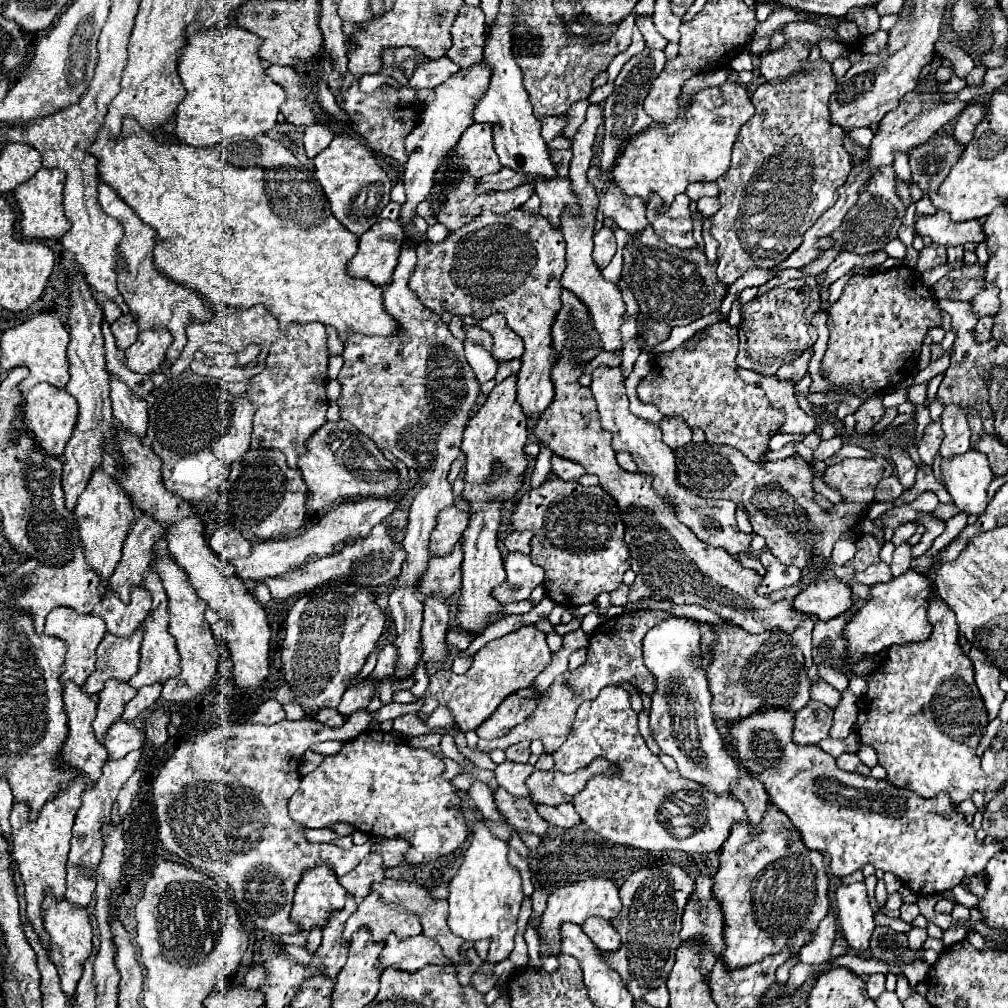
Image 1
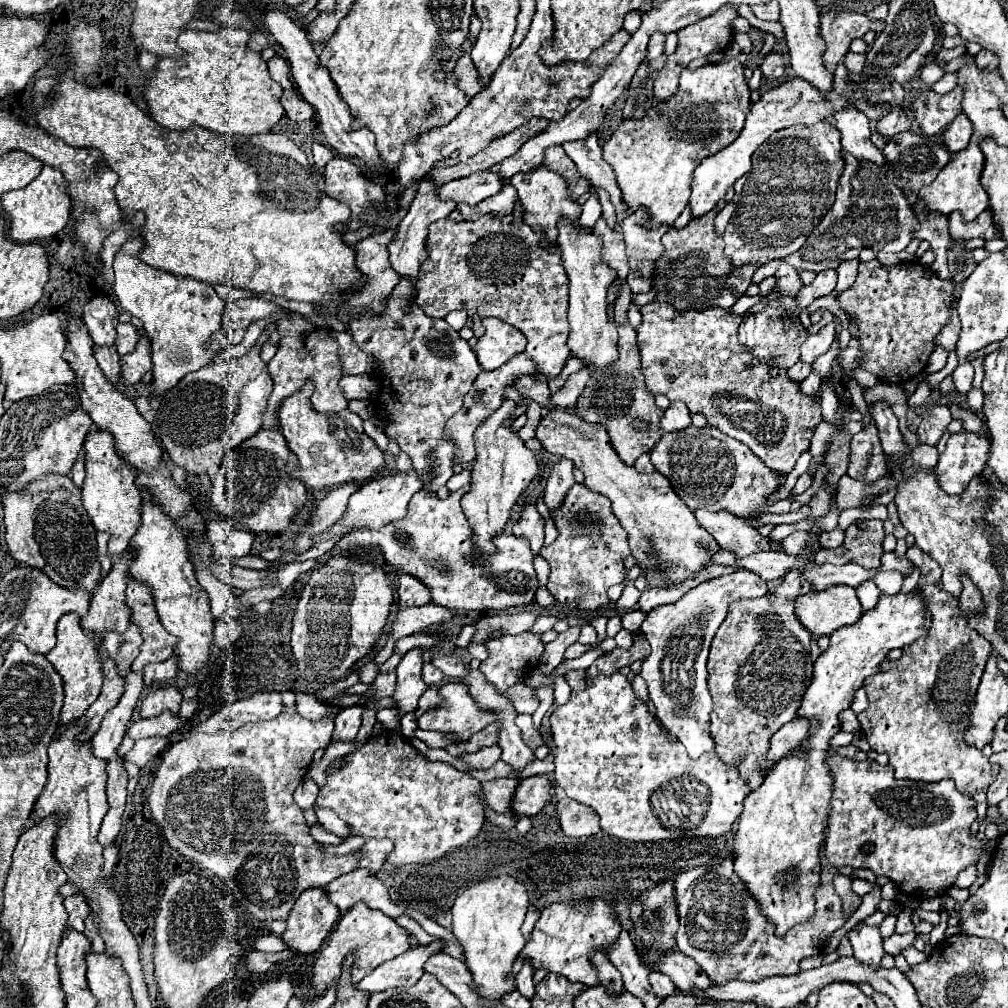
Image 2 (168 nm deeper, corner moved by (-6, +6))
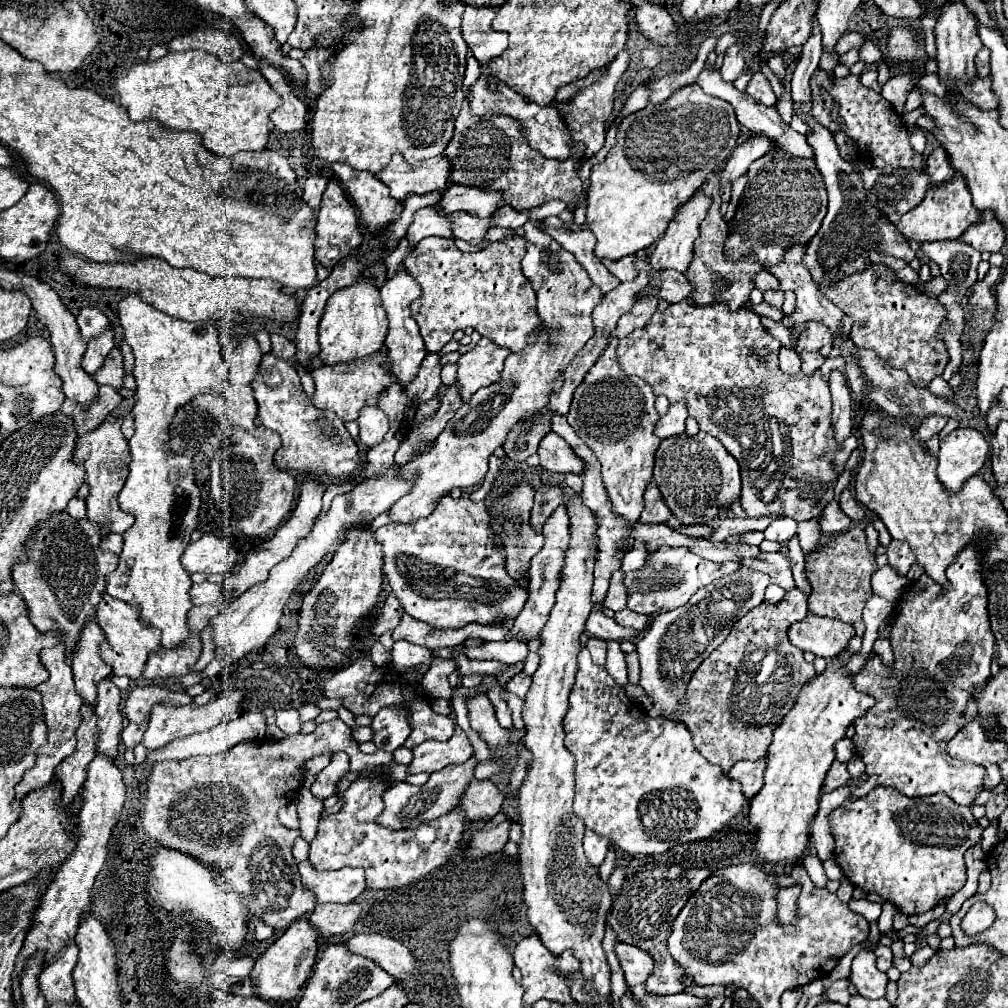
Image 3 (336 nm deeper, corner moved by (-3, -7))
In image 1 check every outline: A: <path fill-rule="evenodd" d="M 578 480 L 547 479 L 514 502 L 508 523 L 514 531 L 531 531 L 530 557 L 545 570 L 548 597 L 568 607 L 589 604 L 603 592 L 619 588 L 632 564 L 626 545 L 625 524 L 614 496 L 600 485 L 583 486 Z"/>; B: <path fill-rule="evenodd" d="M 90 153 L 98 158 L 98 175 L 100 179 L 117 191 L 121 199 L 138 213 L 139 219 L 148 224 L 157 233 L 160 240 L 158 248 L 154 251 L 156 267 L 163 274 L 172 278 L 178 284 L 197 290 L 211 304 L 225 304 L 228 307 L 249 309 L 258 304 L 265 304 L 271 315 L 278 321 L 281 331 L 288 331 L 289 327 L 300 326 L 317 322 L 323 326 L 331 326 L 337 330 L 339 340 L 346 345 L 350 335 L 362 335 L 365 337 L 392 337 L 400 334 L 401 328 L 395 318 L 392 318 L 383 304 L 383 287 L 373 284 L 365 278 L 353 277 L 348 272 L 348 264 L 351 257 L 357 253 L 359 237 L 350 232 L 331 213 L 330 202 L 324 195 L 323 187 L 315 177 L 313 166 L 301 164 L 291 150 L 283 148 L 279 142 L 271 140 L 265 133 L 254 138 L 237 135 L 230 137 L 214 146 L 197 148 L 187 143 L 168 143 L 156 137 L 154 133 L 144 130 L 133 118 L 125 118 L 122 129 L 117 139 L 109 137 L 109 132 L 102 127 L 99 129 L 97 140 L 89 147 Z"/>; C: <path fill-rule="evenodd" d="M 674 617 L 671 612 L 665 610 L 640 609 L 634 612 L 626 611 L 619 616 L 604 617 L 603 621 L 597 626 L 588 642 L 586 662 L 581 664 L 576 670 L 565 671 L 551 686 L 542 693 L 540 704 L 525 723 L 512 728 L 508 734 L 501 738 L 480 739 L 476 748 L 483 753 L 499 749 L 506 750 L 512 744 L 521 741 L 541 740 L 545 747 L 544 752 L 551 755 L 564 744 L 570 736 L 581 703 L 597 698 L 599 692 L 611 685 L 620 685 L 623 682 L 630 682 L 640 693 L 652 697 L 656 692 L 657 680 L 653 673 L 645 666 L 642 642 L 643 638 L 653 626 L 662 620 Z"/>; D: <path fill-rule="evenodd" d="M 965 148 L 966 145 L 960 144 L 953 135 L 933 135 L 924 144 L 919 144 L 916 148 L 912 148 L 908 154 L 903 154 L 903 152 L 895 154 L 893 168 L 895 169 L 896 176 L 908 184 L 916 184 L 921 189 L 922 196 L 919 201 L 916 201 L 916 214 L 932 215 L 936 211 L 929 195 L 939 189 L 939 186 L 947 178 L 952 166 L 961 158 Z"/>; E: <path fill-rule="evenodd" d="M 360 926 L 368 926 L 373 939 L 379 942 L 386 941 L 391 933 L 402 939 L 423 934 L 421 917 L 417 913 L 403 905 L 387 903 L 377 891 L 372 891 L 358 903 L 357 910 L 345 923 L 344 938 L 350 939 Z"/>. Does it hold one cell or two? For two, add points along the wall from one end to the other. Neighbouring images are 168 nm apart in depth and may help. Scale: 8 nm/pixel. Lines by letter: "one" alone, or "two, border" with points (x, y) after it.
A: one
B: one
C: one
D: two, border (906, 154), (912, 174), (912, 182)
E: one

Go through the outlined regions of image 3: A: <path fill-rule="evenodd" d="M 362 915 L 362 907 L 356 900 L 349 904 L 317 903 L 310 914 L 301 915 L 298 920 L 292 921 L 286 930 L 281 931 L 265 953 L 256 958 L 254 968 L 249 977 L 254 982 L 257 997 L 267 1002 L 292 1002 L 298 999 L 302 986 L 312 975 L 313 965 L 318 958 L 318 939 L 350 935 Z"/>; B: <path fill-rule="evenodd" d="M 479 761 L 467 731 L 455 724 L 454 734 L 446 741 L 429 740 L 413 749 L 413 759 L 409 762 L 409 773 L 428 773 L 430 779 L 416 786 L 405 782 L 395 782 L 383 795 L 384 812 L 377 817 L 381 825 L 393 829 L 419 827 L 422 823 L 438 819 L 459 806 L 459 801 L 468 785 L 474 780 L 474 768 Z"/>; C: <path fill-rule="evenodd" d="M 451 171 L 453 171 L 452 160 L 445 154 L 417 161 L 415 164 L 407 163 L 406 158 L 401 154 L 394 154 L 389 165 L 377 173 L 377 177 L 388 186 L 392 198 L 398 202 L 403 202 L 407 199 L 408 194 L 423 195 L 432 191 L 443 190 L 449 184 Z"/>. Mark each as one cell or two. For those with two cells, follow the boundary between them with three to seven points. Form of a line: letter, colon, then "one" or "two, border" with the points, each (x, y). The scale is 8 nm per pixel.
A: two, border (309, 914), (308, 922), (321, 936)
B: two, border (473, 756), (470, 756), (464, 762), (443, 766), (430, 774)
C: one

